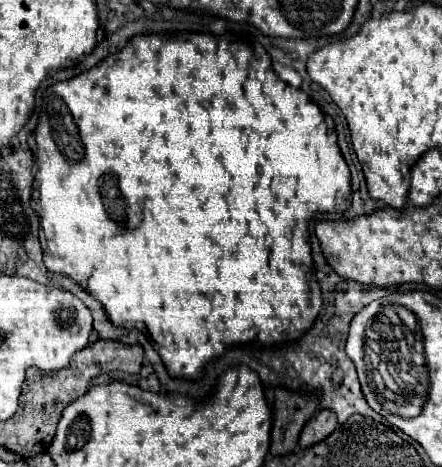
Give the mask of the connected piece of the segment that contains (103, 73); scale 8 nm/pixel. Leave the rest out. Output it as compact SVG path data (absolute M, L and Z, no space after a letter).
M211 34L135 36L115 54L117 60L109 56L87 74L67 82L55 82L47 90L39 114L39 126L35 132L39 154L33 182L33 204L41 220L39 240L45 266L51 272L75 280L87 294L99 300L115 326L145 330L171 378L187 380L203 376L207 362L217 360L231 344L247 344L257 338L261 345L275 346L299 340L307 330L311 330L323 306L323 298L317 276L311 274L313 258L309 244L309 222L315 214L335 212L345 208L351 200L349 166L339 152L331 116L313 104L303 90L285 84L277 76L261 44L252 46L225 36L215 38Z

